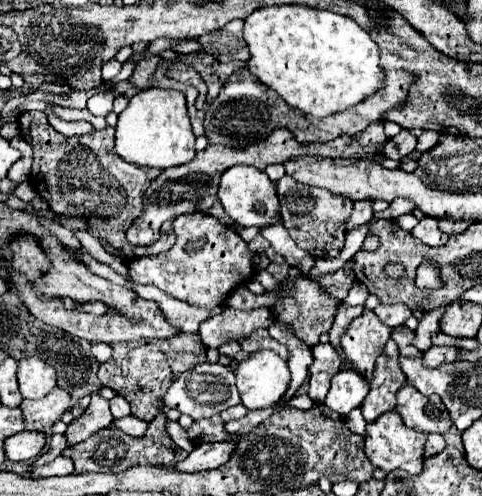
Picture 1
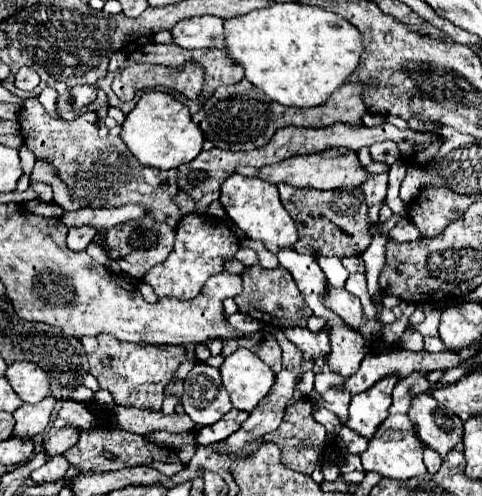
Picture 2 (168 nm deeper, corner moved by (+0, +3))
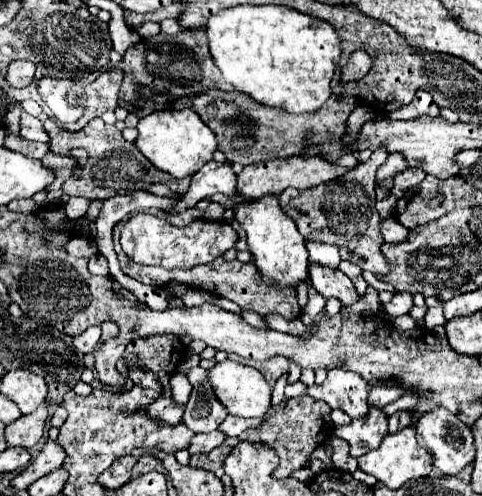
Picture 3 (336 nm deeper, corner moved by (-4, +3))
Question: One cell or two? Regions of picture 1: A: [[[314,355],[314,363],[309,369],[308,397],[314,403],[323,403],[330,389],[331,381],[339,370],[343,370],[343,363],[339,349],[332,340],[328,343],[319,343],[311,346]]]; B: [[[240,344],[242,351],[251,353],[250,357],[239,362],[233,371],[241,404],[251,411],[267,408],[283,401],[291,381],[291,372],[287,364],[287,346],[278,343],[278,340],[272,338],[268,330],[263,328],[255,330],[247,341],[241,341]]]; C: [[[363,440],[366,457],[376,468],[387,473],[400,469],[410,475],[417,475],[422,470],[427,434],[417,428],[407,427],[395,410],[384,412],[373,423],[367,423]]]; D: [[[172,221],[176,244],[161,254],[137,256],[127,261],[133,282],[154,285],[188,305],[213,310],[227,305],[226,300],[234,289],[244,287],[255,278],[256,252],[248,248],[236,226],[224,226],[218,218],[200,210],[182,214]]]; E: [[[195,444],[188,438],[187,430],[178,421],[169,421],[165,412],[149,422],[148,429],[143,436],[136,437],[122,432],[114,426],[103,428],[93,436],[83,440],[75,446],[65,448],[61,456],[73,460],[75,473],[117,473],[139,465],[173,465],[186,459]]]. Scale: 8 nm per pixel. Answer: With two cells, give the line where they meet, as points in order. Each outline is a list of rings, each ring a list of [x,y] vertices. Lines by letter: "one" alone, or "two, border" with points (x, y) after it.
A: one
B: two, border (251, 353), (260, 349), (272, 349), (286, 360)
C: one
D: one
E: two, border (169, 421), (166, 424), (167, 433), (178, 446), (188, 453)

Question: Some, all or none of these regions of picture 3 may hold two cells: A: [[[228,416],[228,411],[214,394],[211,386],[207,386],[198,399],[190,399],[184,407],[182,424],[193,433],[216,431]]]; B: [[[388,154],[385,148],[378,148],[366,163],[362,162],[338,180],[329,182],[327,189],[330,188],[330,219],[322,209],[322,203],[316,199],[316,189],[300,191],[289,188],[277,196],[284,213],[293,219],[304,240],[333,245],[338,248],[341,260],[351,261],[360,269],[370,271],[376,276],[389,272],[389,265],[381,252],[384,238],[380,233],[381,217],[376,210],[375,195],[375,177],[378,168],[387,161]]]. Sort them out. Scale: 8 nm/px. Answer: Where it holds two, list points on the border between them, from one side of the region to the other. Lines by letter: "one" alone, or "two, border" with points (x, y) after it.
A: one
B: one

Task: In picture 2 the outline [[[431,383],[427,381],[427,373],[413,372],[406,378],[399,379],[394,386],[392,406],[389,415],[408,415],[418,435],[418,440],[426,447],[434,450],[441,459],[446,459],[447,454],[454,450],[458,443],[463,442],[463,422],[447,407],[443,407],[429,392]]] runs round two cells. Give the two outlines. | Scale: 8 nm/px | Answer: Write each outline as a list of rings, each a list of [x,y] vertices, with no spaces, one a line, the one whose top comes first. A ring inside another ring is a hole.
[[[413,372],[406,378],[399,379],[394,386],[392,406],[389,415],[407,415],[414,396],[429,392],[431,383],[427,381],[427,373]]]
[[[430,392],[414,396],[407,415],[414,425],[418,440],[438,453],[442,460],[460,441],[463,442],[462,420],[436,401]]]

